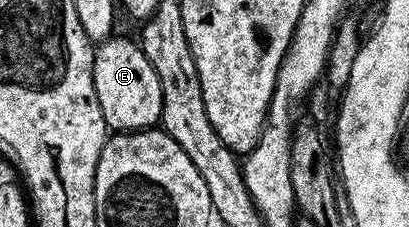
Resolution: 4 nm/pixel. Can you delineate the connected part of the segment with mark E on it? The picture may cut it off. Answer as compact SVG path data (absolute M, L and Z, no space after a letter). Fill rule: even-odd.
M110 36L96 47L93 55L93 83L95 84L95 96L99 100L99 108L105 117L106 127L117 132L130 130L147 130L156 127L161 120L161 85L159 76L147 60L147 56L141 51L140 45L129 38L117 38Z

